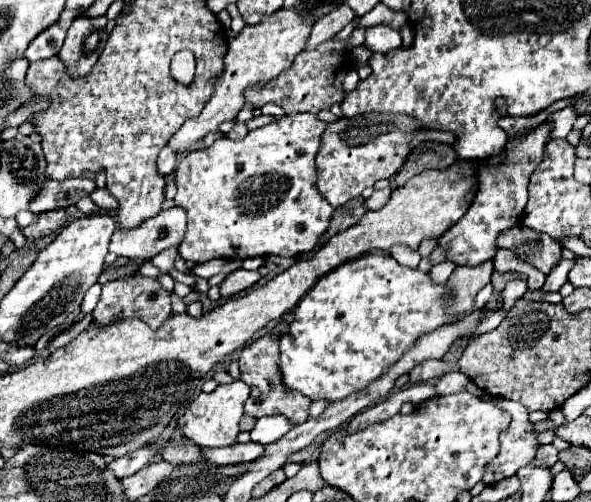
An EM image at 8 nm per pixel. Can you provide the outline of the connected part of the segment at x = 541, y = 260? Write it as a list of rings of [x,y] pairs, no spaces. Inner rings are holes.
[[[520,223],[500,233],[496,247],[516,253],[516,257],[528,261],[544,275],[548,275],[550,269],[562,259],[562,245],[558,241],[552,241],[546,233],[536,233]]]

